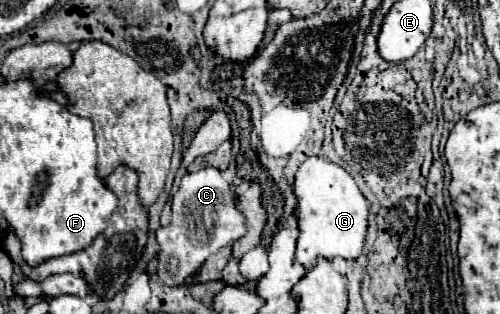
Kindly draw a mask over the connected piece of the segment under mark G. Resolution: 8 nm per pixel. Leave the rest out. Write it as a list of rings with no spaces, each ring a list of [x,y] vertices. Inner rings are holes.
[[[311,156],[295,174],[295,196],[299,210],[299,240],[297,240],[297,262],[305,268],[313,268],[317,258],[359,258],[365,248],[369,200],[361,194],[353,176],[333,164],[329,158]]]

